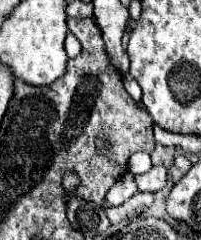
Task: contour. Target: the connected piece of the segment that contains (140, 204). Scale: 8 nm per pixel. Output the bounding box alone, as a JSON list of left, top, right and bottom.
[106,193,154,223]

